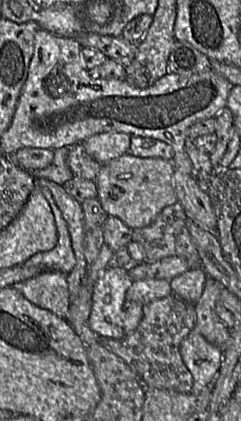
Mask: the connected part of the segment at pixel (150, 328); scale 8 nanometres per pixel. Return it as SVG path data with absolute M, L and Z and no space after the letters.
M168 296L143 305L143 315L138 327L122 339L98 338L98 340L129 365L147 387L190 394L193 377L183 363L180 346L193 331L195 322L194 304Z

